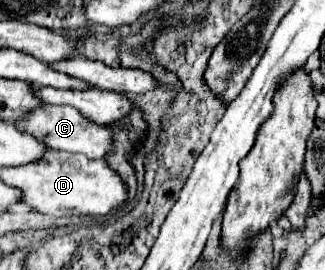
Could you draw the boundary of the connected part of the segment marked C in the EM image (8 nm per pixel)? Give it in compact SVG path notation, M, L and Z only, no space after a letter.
M44 104L42 108L36 108L30 112L28 118L16 120L16 126L36 138L44 138L44 144L54 150L66 150L66 152L80 152L86 154L92 160L108 158L114 152L114 132L108 126L100 126L92 122L90 118L84 118L76 108L72 106L54 106Z

